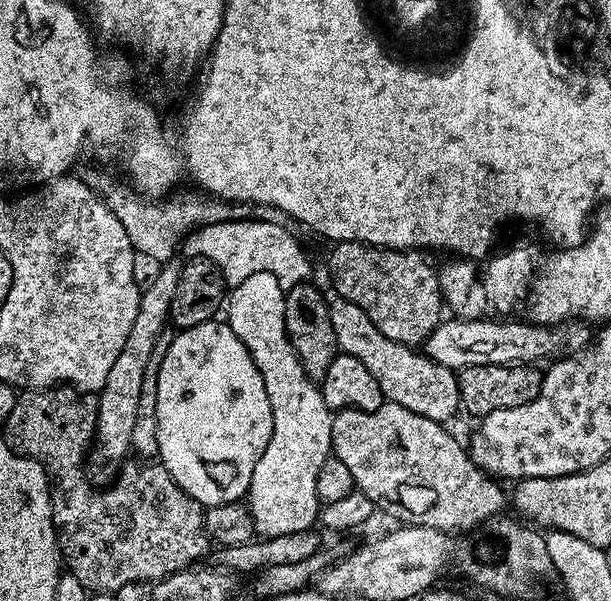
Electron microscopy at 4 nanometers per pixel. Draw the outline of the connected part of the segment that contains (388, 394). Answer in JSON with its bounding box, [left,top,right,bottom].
[329,297,460,425]

